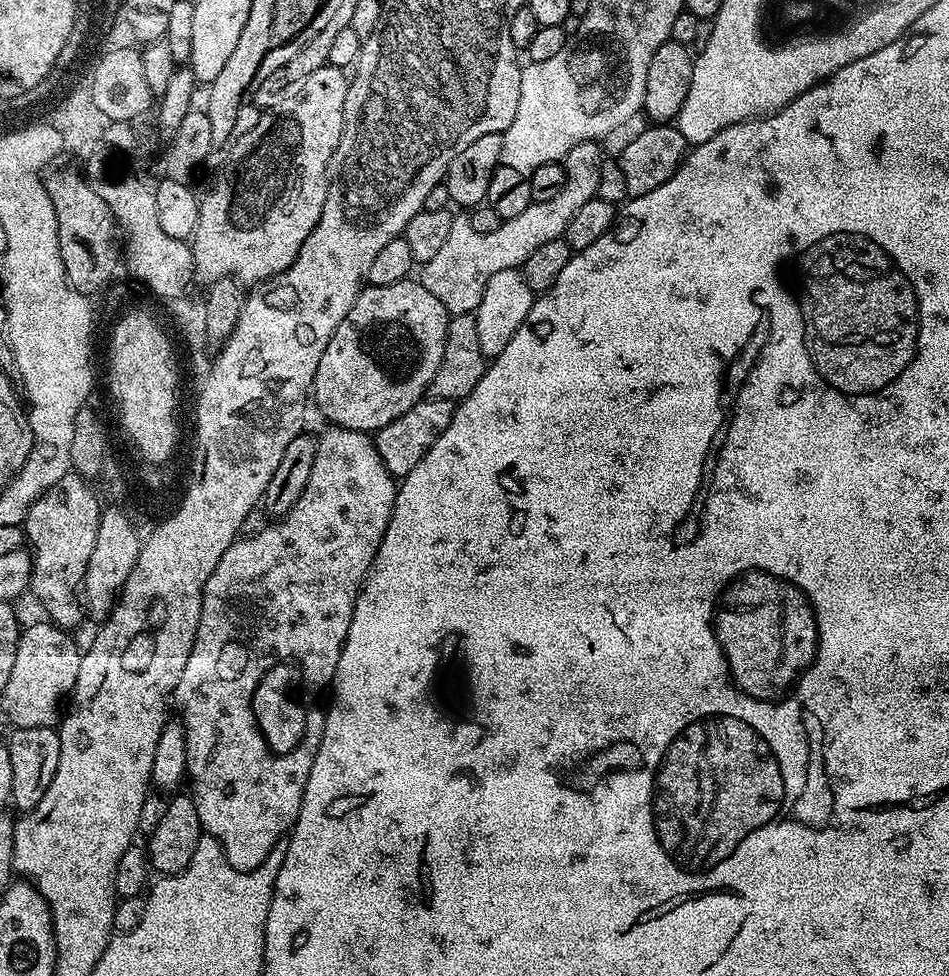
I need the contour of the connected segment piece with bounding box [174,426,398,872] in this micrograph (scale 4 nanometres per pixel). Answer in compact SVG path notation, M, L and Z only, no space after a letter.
M332 426L327 430L329 432L324 437L322 435L319 437L314 470L310 470L310 482L306 482L306 490L302 490L302 498L294 502L294 506L286 515L279 517L275 522L268 522L272 524L266 525L261 532L254 533L249 540L236 539L226 550L226 554L218 558L218 566L214 566L214 574L210 574L204 587L198 634L194 638L190 658L186 658L186 667L182 669L182 678L178 678L178 686L174 693L174 708L180 711L178 723L184 728L184 770L187 783L192 783L190 795L194 802L194 810L198 810L201 829L220 843L226 862L239 872L254 871L268 857L270 850L274 850L274 846L289 835L300 813L306 782L310 778L310 766L314 766L314 758L318 754L319 744L316 743L316 732L324 732L324 716L316 716L315 710L312 712L312 740L304 740L304 744L300 744L300 752L292 752L292 756L284 756L284 760L272 760L272 756L264 752L264 744L260 744L260 736L252 732L252 716L248 716L248 692L252 692L252 684L256 684L256 676L260 676L260 672L264 672L264 668L268 668L268 664L272 664L276 656L300 656L312 680L326 680L329 684L332 683L344 639L350 630L356 598L360 595L365 576L372 568L374 558L378 554L378 546L386 534L386 526L390 526L390 518L394 514L396 505L397 477L392 476L390 470L386 470L373 437L369 433L349 428Z

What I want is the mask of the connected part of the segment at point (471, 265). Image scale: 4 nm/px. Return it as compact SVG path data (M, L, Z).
M587 140L574 146L574 150L567 152L562 161L564 173L568 175L566 186L562 186L562 194L550 198L550 202L534 202L530 206L526 206L526 210L522 210L522 214L518 214L518 218L510 218L501 222L498 230L493 230L490 234L478 234L478 230L474 230L474 226L470 226L467 215L457 215L450 226L450 234L446 238L446 243L438 249L438 254L434 254L434 258L430 258L430 262L426 262L422 266L421 272L424 273L419 273L420 283L426 286L426 290L430 290L430 294L434 294L434 298L438 298L438 302L442 302L442 306L446 306L446 310L452 316L467 312L475 313L477 306L482 302L482 290L486 290L486 282L490 282L490 278L494 278L494 274L511 268L523 269L526 258L530 258L530 254L534 254L534 250L538 250L538 246L542 246L542 242L554 242L561 239L566 226L570 226L570 218L574 218L575 212L585 202L590 202L597 196L598 174L602 163L600 147L601 145L594 140Z

